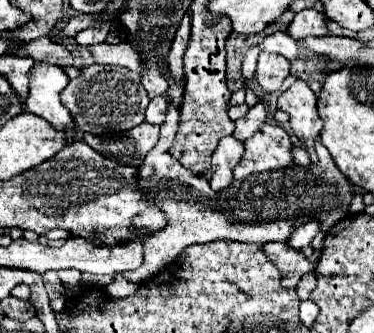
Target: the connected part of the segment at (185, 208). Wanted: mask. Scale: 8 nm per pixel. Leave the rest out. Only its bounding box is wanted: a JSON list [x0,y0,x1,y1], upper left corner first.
[121,101,355,283]

